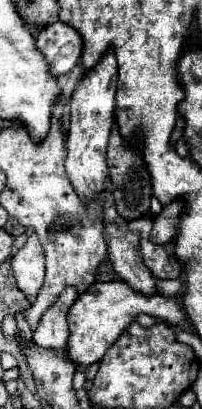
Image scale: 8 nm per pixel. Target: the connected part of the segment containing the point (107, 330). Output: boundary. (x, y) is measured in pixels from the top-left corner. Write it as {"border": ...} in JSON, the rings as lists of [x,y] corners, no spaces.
{"border":[[[112,280],[112,282],[96,282],[86,290],[72,306],[68,314],[68,326],[70,326],[70,340],[68,340],[68,354],[78,362],[80,366],[90,366],[92,362],[98,362],[106,350],[118,340],[120,334],[140,316],[148,314],[152,318],[158,318],[166,322],[168,326],[184,328],[186,326],[186,310],[182,306],[182,300],[178,296],[164,296],[160,292],[146,296],[138,294],[132,290],[126,282],[122,280]]]}

